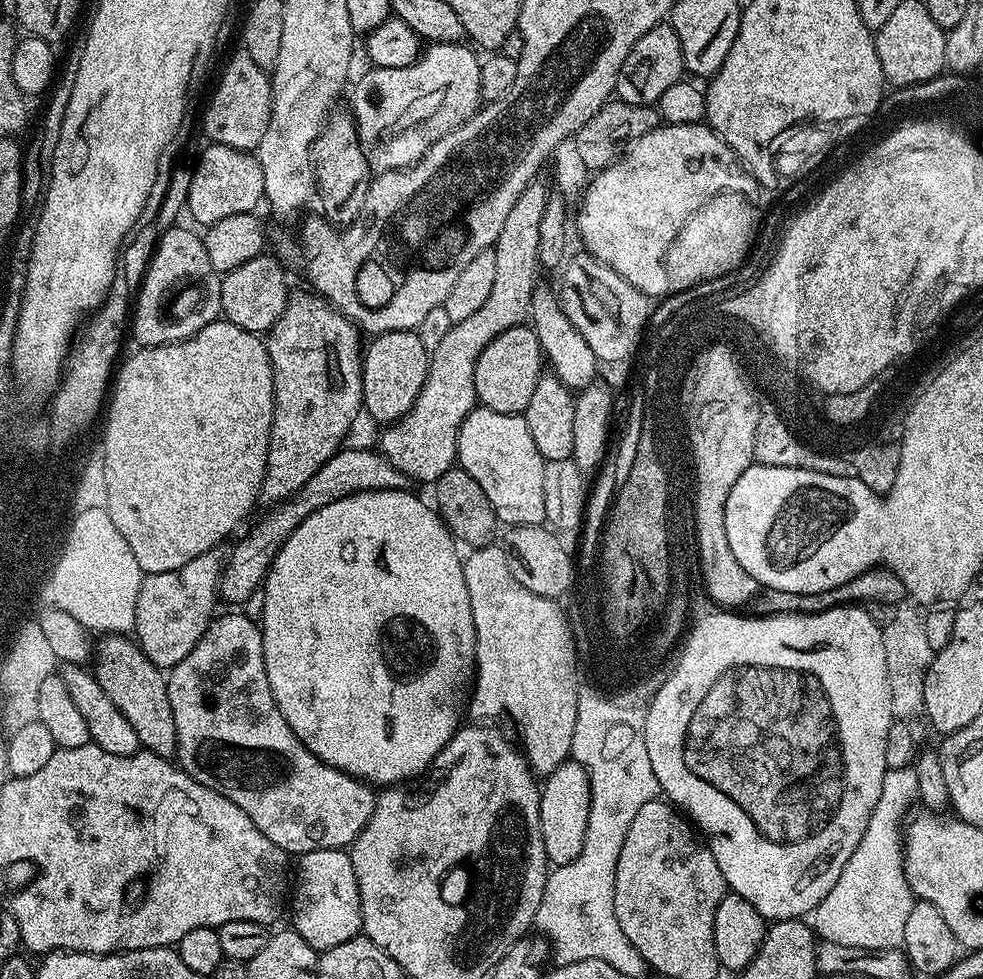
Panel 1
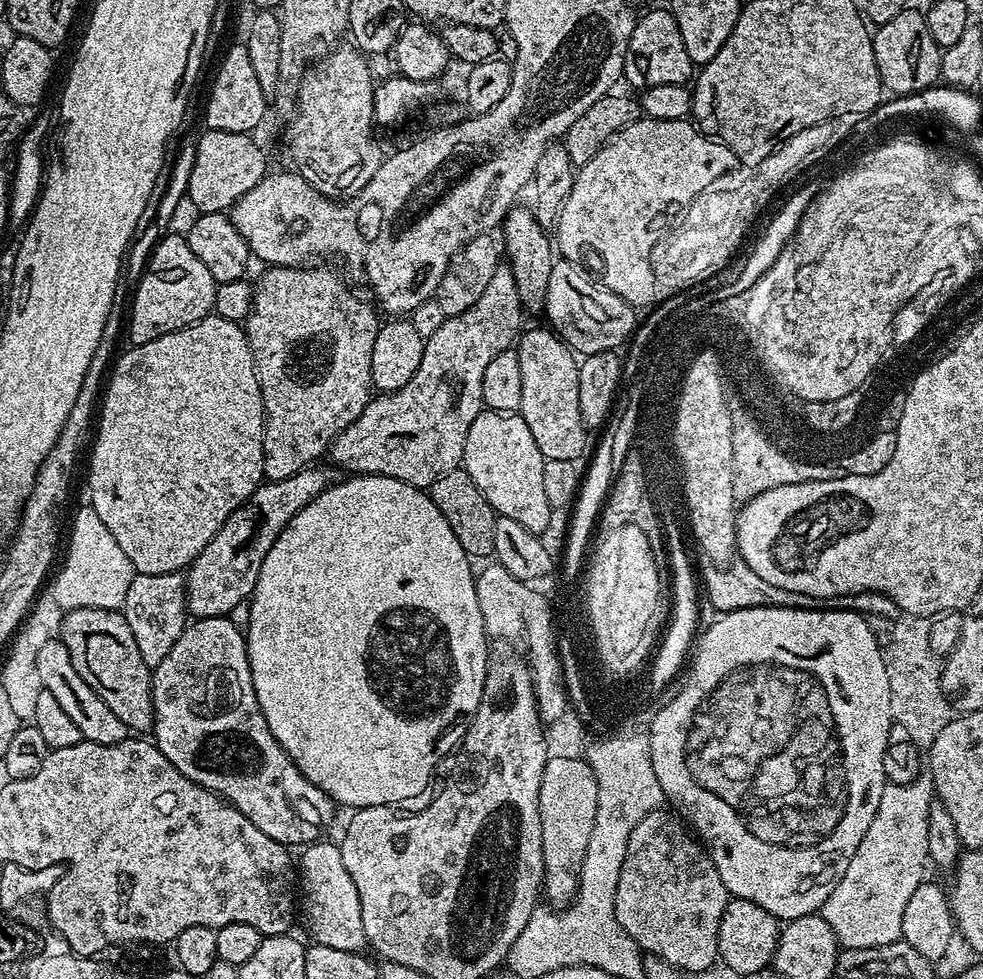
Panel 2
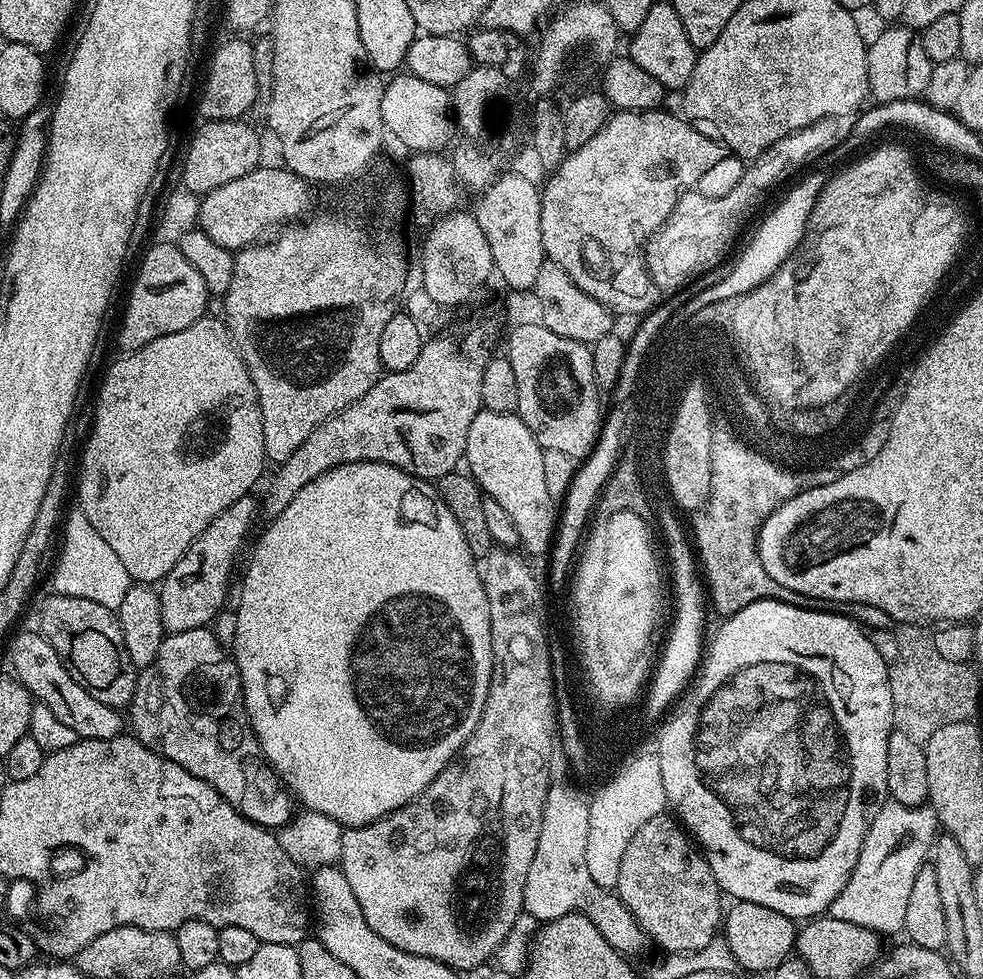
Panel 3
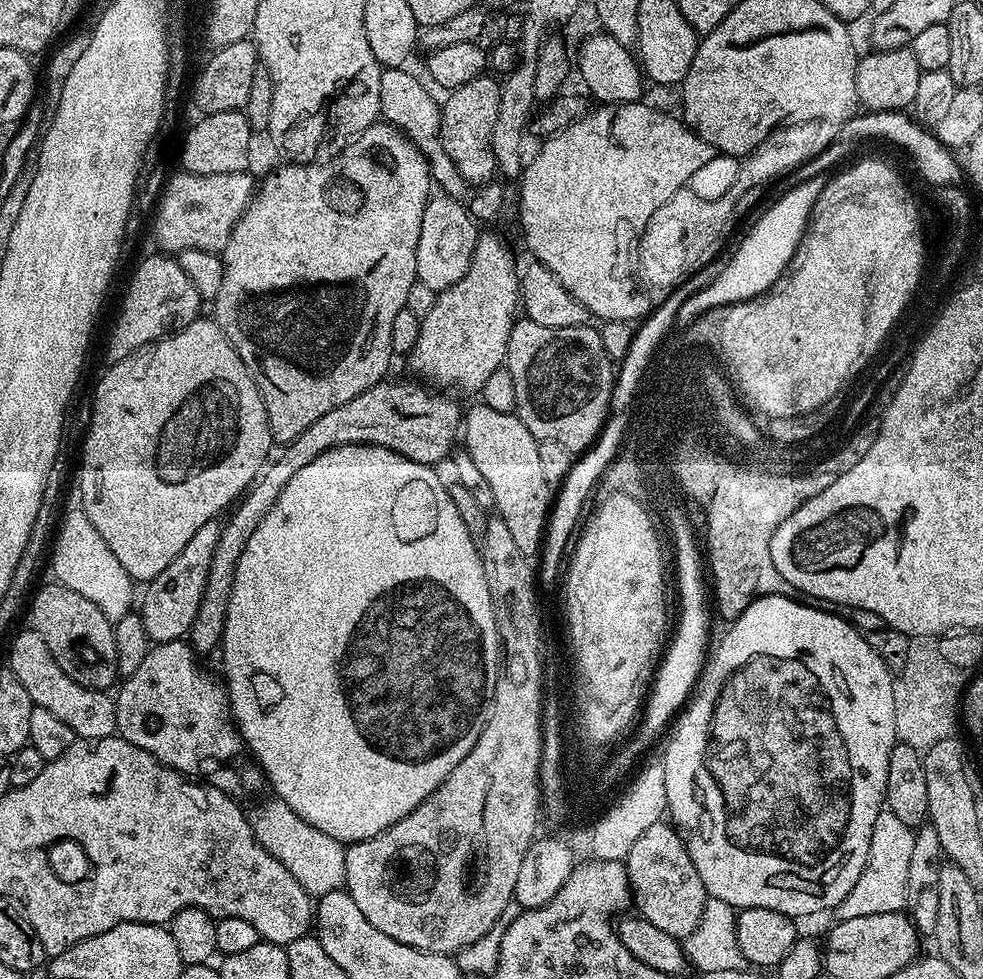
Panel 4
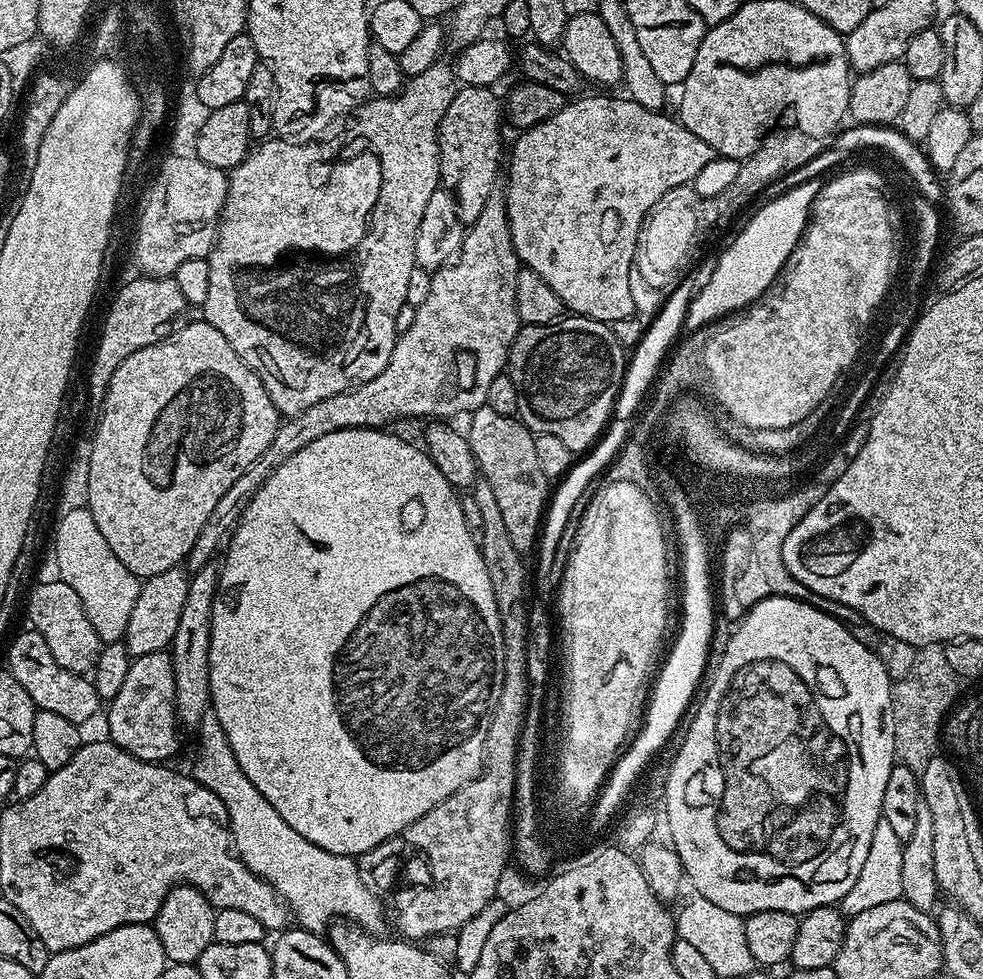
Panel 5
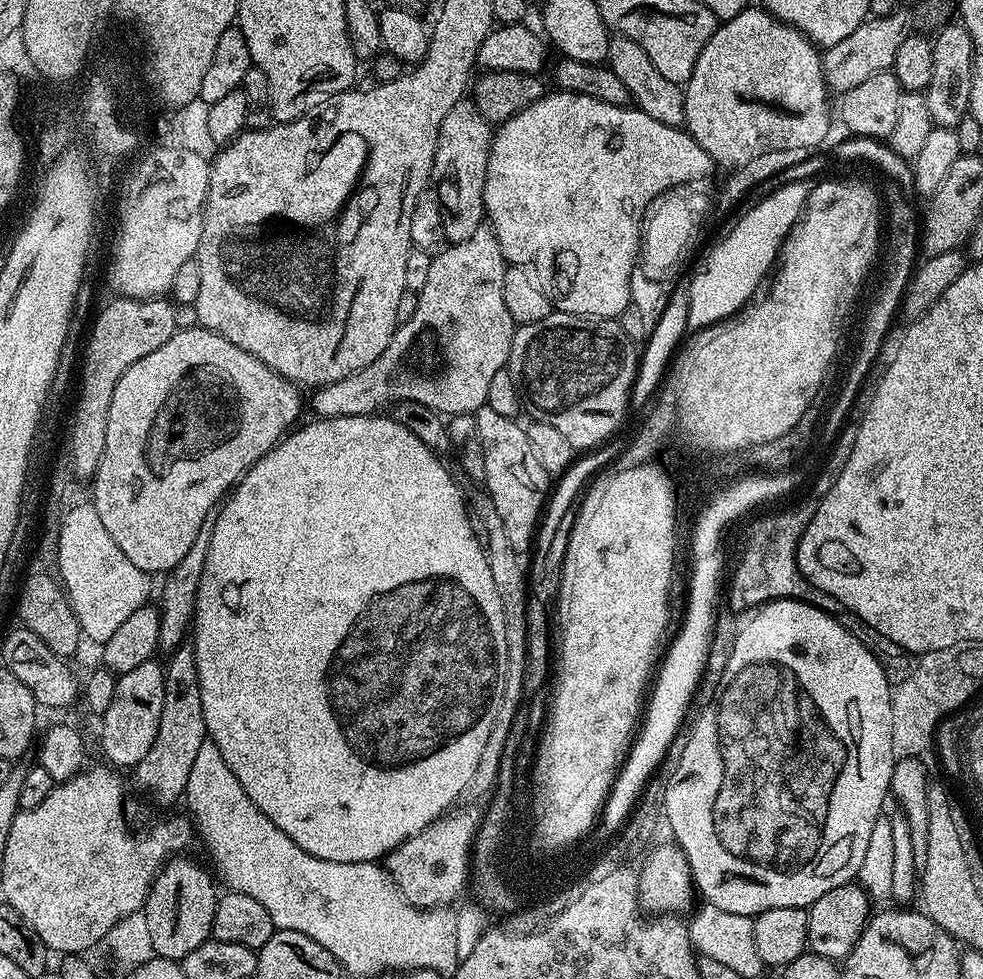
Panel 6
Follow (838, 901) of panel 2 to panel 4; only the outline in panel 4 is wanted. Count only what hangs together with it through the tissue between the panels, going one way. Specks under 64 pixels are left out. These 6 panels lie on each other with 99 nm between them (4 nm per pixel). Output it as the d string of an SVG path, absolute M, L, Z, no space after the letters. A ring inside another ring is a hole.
M881 810L874 818L874 830L870 834L870 854L866 854L866 866L858 874L858 882L834 909L836 920L866 918L866 914L890 914L904 912L906 908L906 874L910 870L910 854L914 851L915 831L894 814Z

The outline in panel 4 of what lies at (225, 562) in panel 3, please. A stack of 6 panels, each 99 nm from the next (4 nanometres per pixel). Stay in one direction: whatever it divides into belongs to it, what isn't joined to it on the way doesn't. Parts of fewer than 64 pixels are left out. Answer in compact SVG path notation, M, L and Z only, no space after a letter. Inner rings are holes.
M219 519L206 522L190 542L186 542L182 554L162 570L153 580L147 581L144 601L139 601L138 611L146 626L146 634L152 644L165 644L171 640L184 640L190 626L194 622L194 614L198 614L198 606L202 606L202 598L206 584L206 574L210 574L214 556L214 546L220 541Z

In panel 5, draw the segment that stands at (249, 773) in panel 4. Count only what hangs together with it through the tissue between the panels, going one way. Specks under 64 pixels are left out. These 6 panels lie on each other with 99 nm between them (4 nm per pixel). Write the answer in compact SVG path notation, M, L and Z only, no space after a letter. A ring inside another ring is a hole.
M167 651L154 654L142 654L135 657L126 674L126 682L122 682L122 690L114 694L114 698L107 705L108 708L108 732L107 739L116 744L122 750L134 754L139 760L153 762L168 762L176 752L180 744L180 736L176 733L178 721L176 719L176 699L174 698L174 670L172 658Z

